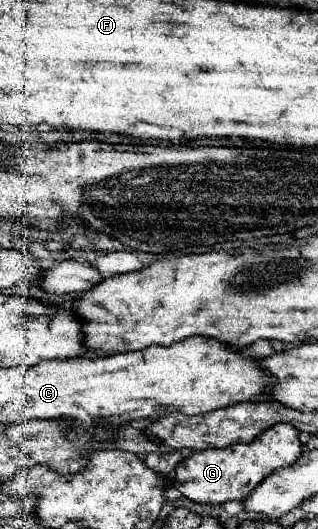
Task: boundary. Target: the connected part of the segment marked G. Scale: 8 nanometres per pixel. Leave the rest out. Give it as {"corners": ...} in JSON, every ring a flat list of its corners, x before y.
{"corners":[[276,423,274,427,262,431,252,443,238,443,226,449,206,449,196,451,182,459,176,467,172,485,190,501,220,505,232,499,246,499,252,489,272,471,292,465,302,453,302,443,298,431,288,423]]}

